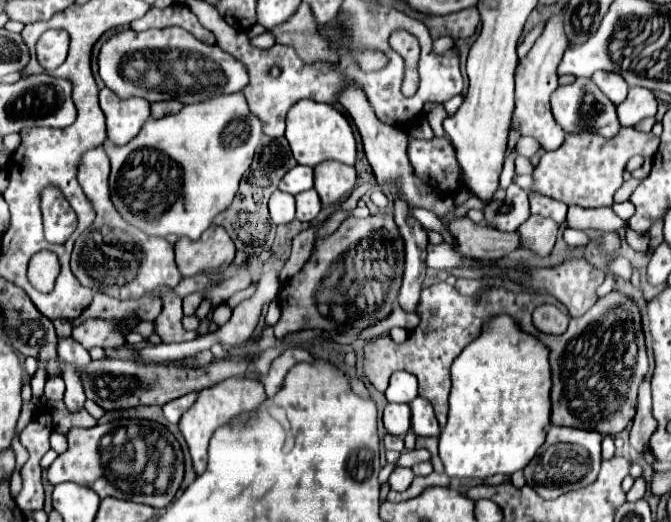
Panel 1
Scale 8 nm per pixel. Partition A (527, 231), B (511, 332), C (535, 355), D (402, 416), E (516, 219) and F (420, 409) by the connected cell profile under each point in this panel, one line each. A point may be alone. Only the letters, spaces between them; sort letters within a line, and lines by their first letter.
A
B C
D
E
F

